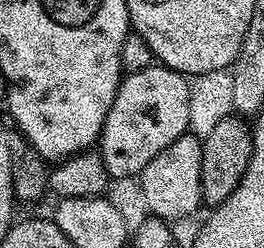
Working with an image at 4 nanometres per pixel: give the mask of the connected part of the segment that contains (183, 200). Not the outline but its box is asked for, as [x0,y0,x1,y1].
[138,132,203,220]

